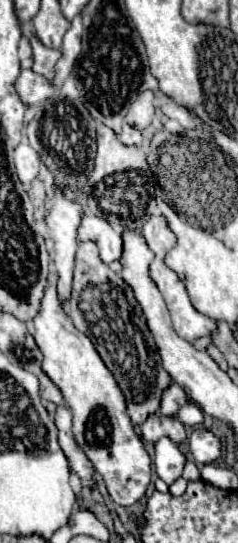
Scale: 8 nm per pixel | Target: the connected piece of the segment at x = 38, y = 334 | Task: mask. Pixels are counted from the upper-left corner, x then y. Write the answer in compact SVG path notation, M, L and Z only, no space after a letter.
M52 273L40 303L40 311L32 321L32 335L44 355L42 369L60 387L64 403L72 409L72 433L76 443L92 461L94 469L102 475L114 503L134 505L144 497L150 483L150 455L126 415L126 399L114 375L110 375L110 369L102 363L92 341L72 325L70 317L62 309L62 301L56 293L56 281L58 275Z

